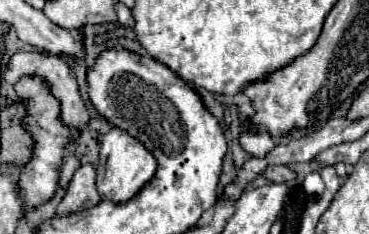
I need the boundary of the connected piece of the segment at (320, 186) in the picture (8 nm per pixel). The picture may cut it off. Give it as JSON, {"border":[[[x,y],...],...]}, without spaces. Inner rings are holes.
{"border":[[[316,171],[310,173],[310,175],[304,179],[302,187],[304,187],[306,191],[312,191],[312,195],[316,195],[316,197],[320,197],[320,195],[324,193],[324,181],[322,181],[322,177],[320,177]]]}

